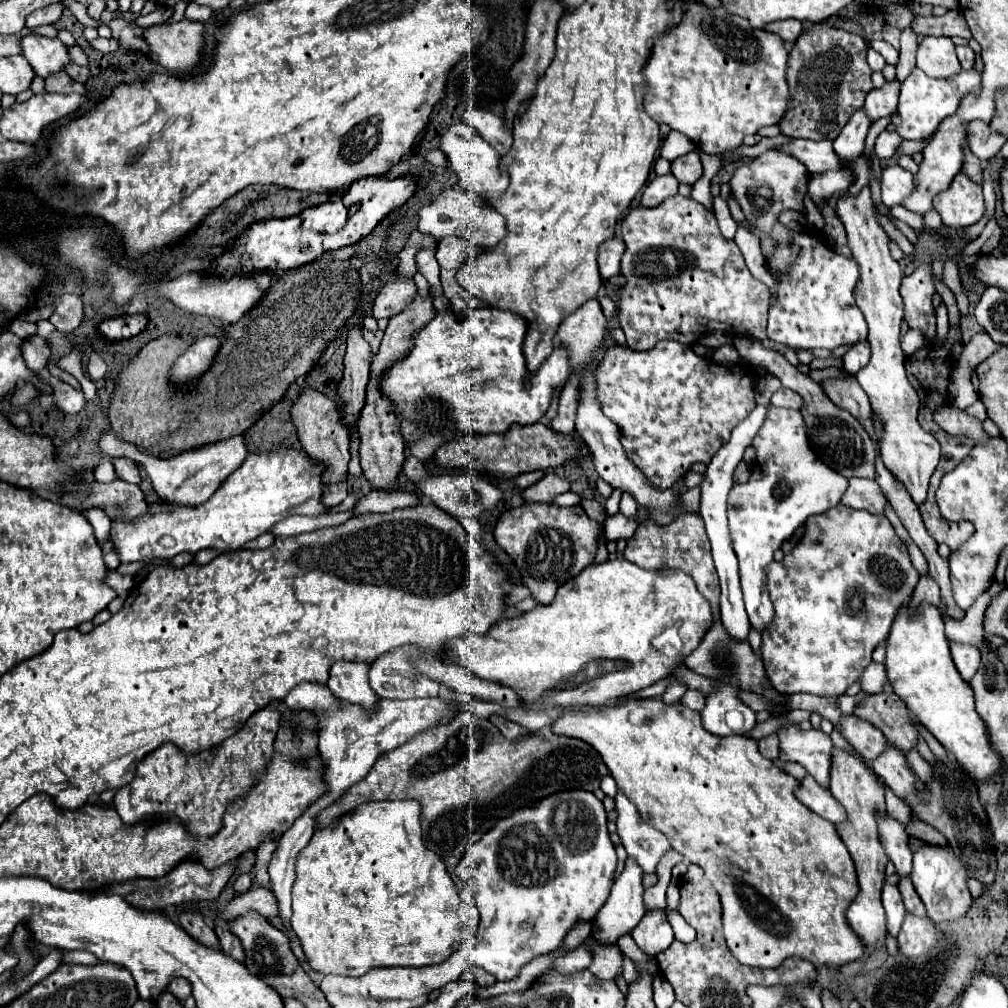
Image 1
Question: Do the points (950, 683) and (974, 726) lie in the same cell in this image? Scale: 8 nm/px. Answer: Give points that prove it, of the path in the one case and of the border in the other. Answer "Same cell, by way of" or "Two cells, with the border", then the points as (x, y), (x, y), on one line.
Same cell, by way of (953, 707)

